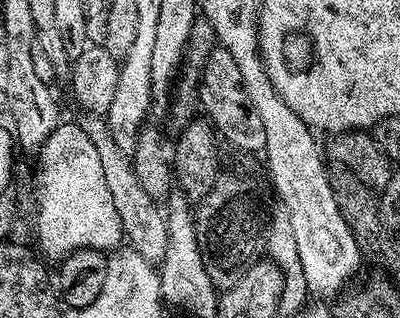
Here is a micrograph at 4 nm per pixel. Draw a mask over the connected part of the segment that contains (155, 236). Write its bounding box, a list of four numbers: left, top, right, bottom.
[79,114,167,265]

